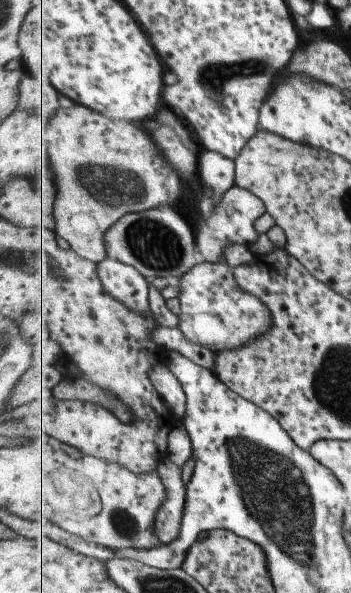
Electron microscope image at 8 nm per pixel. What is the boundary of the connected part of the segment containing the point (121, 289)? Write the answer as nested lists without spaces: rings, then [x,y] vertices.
[[[107,257],[98,263],[99,278],[107,292],[127,304],[133,312],[143,312],[143,316],[151,316],[156,320],[151,310],[150,282],[134,266]]]

